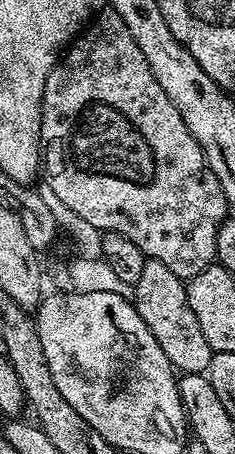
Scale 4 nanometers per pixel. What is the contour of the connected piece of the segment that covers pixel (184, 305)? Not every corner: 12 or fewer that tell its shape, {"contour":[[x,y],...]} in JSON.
{"contour":[[146,260],[131,300],[178,374],[214,351],[186,282]]}

